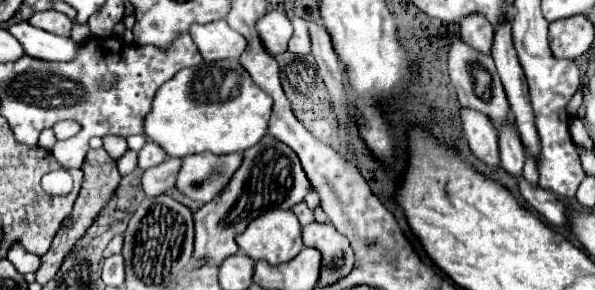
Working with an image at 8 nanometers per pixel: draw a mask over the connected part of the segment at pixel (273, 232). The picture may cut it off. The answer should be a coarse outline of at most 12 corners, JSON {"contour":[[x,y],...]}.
{"contour":[[267,211],[237,245],[253,261],[279,265],[303,249],[293,211]]}

